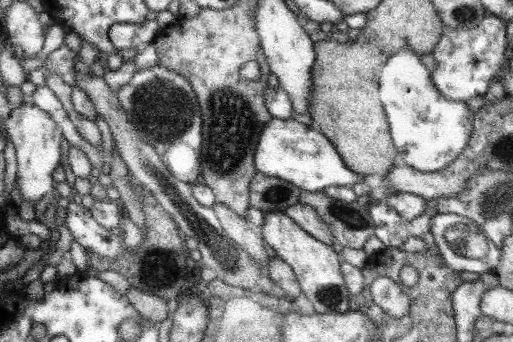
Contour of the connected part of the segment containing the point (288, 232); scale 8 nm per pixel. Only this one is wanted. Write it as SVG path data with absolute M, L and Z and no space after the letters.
M285 212L265 214L264 223L259 229L266 244L270 245L270 248L276 251L277 256L293 269L302 293L312 303L316 314L349 311L351 293L345 284L338 254L332 246L317 241L306 230L302 230L301 226Z

